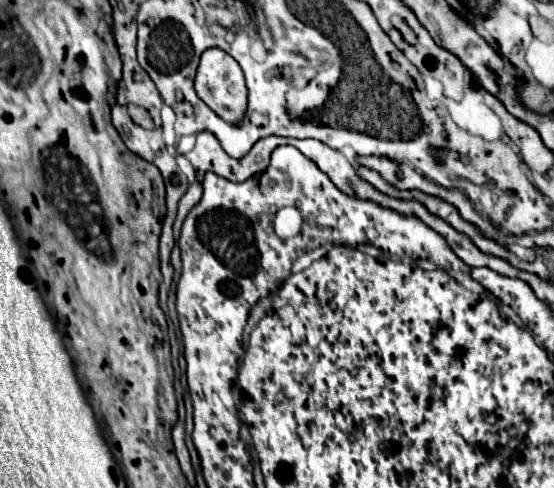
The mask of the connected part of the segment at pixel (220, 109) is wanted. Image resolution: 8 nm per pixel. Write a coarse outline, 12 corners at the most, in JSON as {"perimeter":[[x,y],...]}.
{"perimeter":[[208,48],[198,66],[198,96],[226,122],[246,112],[240,64]]}

